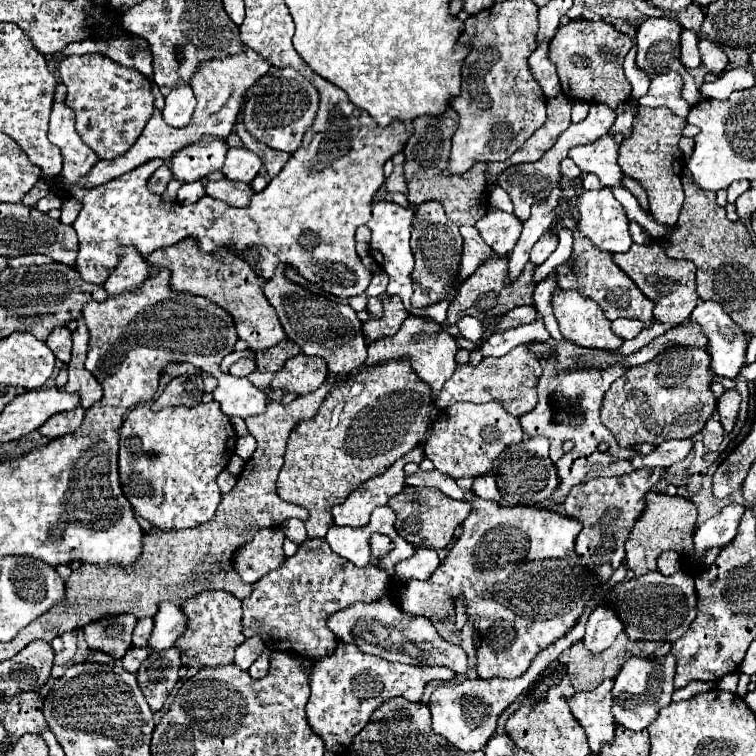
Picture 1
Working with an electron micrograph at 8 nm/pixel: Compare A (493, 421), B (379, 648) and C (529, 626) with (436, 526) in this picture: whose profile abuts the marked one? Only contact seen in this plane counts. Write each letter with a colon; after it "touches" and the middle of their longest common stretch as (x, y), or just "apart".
A: apart
B: apart
C: touches (455, 498)

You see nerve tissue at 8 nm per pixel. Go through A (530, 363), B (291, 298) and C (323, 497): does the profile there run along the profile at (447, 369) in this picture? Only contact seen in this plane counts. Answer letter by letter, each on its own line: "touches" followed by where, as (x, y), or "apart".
A: touches (446, 381)
B: touches (366, 355)
C: touches (410, 368)

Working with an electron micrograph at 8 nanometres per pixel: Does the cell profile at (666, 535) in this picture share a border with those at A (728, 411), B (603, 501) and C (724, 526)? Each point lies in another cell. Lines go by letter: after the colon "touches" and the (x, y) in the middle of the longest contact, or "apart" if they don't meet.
A: apart
B: touches (633, 525)
C: touches (705, 550)

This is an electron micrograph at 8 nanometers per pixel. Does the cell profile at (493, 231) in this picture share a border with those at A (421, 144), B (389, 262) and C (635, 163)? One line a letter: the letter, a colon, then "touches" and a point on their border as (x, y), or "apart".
A: touches (481, 218)
B: apart
C: apart

